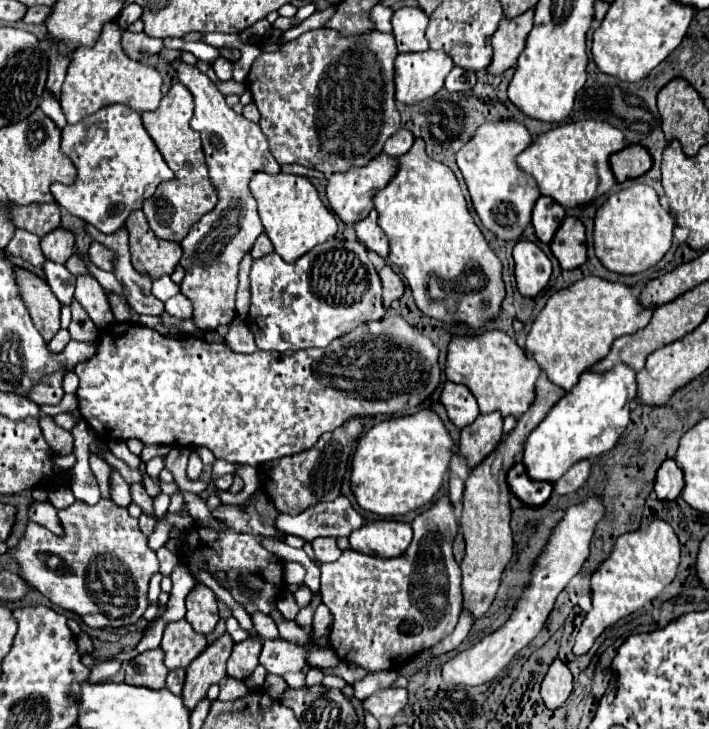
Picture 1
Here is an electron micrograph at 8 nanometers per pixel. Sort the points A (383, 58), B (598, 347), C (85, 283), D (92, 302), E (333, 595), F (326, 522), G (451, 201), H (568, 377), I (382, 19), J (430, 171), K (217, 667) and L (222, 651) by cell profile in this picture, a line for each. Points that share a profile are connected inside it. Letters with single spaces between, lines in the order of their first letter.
A
B H
C D
E
F
G J
I
K L

